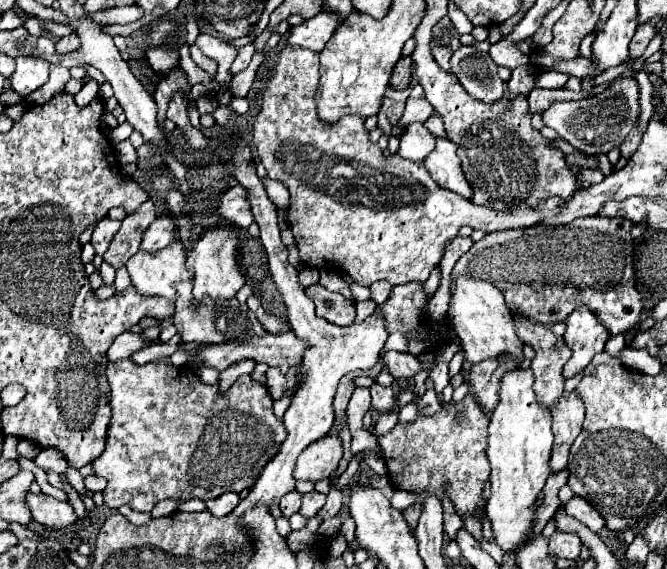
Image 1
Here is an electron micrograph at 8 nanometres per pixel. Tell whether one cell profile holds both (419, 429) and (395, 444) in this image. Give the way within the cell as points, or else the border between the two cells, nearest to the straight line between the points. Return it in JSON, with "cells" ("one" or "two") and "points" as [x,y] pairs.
{"cells":"one","points":[[405,441]]}

